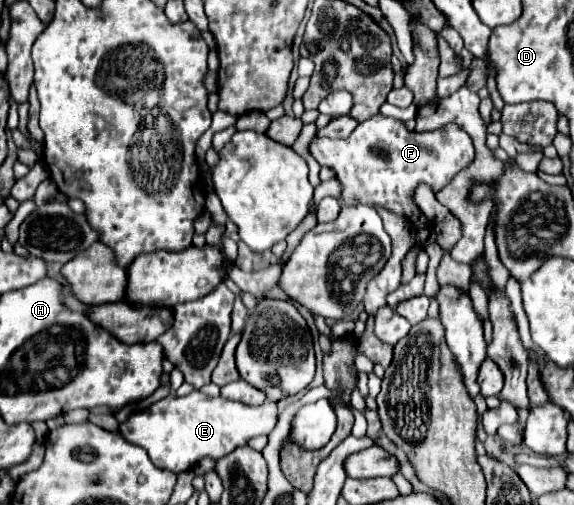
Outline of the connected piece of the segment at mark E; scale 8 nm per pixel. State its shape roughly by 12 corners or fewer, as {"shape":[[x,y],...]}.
{"shape":[[194,390],[120,424],[154,466],[192,470],[278,422],[248,406]]}

